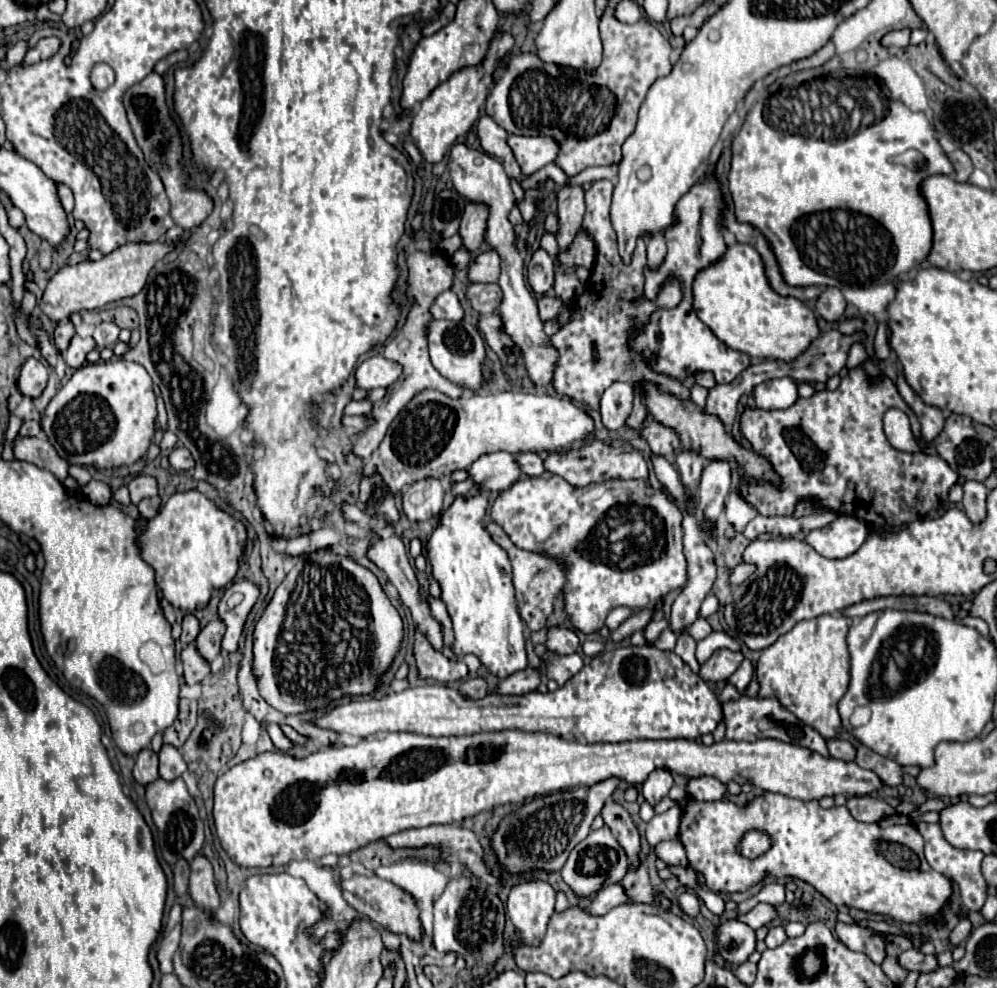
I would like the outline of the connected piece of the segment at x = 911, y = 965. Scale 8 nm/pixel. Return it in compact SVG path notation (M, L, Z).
M906 950L898 956L898 964L906 970L918 970L918 972L934 972L938 968L936 956L926 956L918 950Z

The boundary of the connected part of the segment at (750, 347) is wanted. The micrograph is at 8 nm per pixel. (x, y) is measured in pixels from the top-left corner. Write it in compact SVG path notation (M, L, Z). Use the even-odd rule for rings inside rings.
M750 244L730 246L718 262L696 276L694 310L724 344L752 358L796 360L798 352L804 352L810 340L820 336L814 310L802 300L784 298L770 288L762 256Z

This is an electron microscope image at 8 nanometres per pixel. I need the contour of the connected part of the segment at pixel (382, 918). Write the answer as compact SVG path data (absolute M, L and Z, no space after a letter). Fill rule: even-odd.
M352 876L350 880L342 880L340 882L344 900L354 906L362 916L370 918L372 922L376 922L378 926L390 930L392 934L402 934L410 940L420 942L422 940L422 922L420 922L420 906L416 902L414 896L410 896L408 892L404 892L400 886L382 880L378 876Z

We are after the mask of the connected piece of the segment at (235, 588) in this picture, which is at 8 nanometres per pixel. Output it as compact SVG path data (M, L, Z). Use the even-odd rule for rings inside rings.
M248 580L234 582L224 592L218 604L218 618L226 626L226 634L222 638L222 648L226 652L234 652L238 648L238 640L240 640L246 616L250 614L256 600L258 600L258 586L254 586Z

